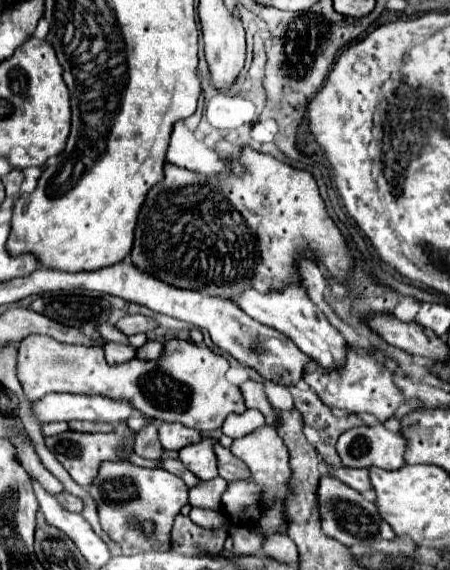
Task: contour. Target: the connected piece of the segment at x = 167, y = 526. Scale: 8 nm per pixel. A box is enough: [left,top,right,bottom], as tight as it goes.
[89,462,189,554]

